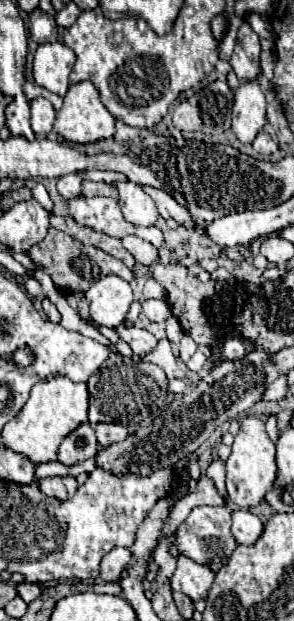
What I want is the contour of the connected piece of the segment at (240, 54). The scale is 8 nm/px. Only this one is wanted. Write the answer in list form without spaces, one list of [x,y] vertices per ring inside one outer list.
[[[246,22],[238,28],[236,48],[228,62],[240,80],[254,80],[260,74],[260,38]]]

